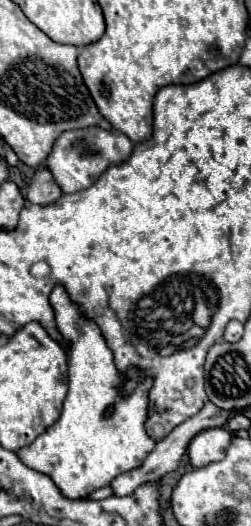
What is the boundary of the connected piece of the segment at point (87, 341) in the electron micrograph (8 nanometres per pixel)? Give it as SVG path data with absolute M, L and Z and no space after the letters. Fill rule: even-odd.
M62 286L52 290L50 304L54 306L56 324L68 348L70 388L60 420L40 434L28 448L18 450L18 458L26 466L50 476L66 498L86 498L92 490L110 486L112 478L132 470L150 450L154 450L156 442L144 430L150 380L136 386L130 396L122 396L122 376L114 366L112 352L106 346L98 326L80 316L78 306L70 302ZM108 406L114 406L114 414L106 418L104 410Z

